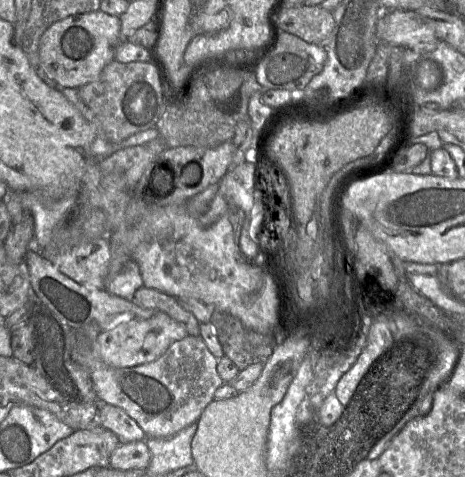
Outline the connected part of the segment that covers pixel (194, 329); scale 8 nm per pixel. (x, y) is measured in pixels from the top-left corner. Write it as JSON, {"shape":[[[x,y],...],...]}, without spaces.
{"shape":[[[141,287],[136,290],[132,301],[145,309],[166,313],[181,324],[189,336],[200,336],[199,321],[191,312],[184,309],[175,297],[156,289]]]}

